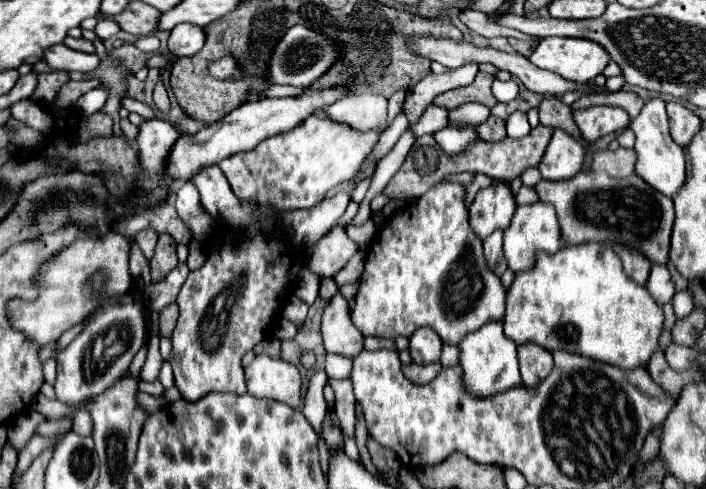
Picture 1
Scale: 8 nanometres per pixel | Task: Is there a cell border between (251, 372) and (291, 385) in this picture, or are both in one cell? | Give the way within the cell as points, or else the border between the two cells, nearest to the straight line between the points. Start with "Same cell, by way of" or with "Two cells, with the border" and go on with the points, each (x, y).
Same cell, by way of (266, 384)

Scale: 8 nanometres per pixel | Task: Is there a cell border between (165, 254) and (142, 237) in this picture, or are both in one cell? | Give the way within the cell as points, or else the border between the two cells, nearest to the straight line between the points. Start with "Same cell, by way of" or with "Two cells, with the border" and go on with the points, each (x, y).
Two cells, with the border (150, 261), (153, 257), (157, 245), (159, 233)

